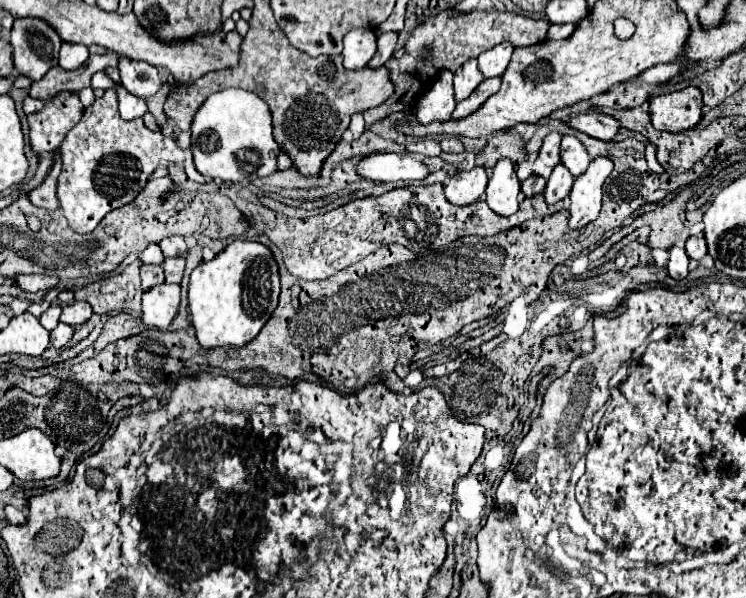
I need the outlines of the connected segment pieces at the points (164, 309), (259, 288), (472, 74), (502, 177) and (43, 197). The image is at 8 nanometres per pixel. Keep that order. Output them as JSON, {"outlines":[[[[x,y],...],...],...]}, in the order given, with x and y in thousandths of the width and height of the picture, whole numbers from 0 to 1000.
{"outlines":[[[[214,475],[190,492],[190,542],[198,548],[223,552],[233,535],[241,508],[239,475]]],[[[314,401],[287,435],[260,448],[252,475],[252,518],[263,565],[273,585],[327,579],[343,565],[375,495],[375,458],[365,421],[335,401]]],[[[627,100],[627,107],[617,110],[609,124],[609,167],[619,171],[622,164],[630,161],[630,154],[635,154],[635,147],[646,137],[649,130],[643,127],[641,107],[638,100]]],[[[668,268],[651,311],[651,341],[668,361],[684,361],[694,351],[697,301],[684,268]]],[[[78,251],[72,254],[72,264],[75,264],[75,271],[72,271],[67,291],[62,294],[62,301],[38,324],[38,334],[46,344],[62,348],[62,351],[78,348],[78,341],[75,341],[75,301],[78,301],[78,291],[80,291],[80,254]]]]}

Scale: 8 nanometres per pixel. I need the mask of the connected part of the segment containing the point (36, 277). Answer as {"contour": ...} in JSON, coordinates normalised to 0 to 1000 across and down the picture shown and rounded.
{"contour":[[[38,458],[38,462],[24,462],[21,478],[35,485],[35,488],[51,488],[51,485],[67,485],[78,475],[78,462],[64,462],[64,458]]]}

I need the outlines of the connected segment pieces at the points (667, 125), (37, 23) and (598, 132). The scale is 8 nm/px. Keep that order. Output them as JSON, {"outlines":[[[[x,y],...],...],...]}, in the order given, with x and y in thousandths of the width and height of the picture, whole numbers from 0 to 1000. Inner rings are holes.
{"outlines":[[[[922,144],[909,154],[871,164],[871,194],[874,211],[885,221],[912,224],[930,214],[938,204],[941,154],[930,144]]],[[[21,30],[13,54],[13,74],[21,120],[40,134],[54,134],[78,107],[75,94],[83,70],[56,33]]],[[[802,187],[767,194],[764,201],[759,201],[759,207],[775,221],[783,221],[783,224],[788,224],[799,234],[810,234],[810,237],[818,237],[823,231],[823,224],[828,221],[826,201],[820,201],[812,191],[802,191]]]]}

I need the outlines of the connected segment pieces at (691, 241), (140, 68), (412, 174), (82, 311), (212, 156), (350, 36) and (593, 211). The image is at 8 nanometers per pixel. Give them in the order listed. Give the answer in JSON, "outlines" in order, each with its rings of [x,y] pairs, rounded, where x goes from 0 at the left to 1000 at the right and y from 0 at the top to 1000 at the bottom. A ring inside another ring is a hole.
{"outlines":[[[[944,391],[925,395],[925,398],[920,401],[920,425],[922,425],[928,435],[938,435],[938,431],[946,425],[946,401],[944,401]]],[[[161,97],[161,127],[164,127],[164,144],[185,161],[185,164],[198,164],[214,151],[220,140],[212,127],[212,114],[204,114],[196,104],[180,104],[174,97]]],[[[499,258],[477,274],[480,291],[491,301],[509,301],[509,304],[552,304],[568,301],[576,284],[574,278],[555,264],[552,258]]],[[[97,505],[97,508],[83,512],[80,538],[94,542],[94,545],[105,545],[105,542],[113,542],[121,528],[123,528],[123,515],[118,505]]],[[[303,147],[273,167],[257,201],[257,261],[271,294],[295,298],[298,304],[330,308],[335,298],[354,298],[370,284],[375,244],[365,227],[365,194],[359,174],[324,147]],[[338,261],[346,261],[338,278]]],[[[475,47],[461,60],[461,114],[488,114],[504,87],[504,57],[491,47]]],[[[804,261],[791,271],[783,294],[775,294],[769,301],[764,321],[764,368],[761,368],[761,378],[767,385],[783,381],[794,368],[799,368],[807,344],[807,311],[818,288],[820,268]]]]}

